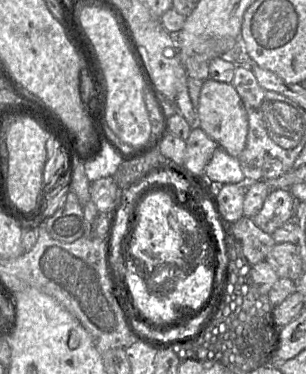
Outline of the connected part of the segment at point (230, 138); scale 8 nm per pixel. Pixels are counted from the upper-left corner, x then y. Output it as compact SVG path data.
M208 78L203 82L197 108L200 128L228 154L238 157L243 151L248 133L247 114L240 96L231 83Z

